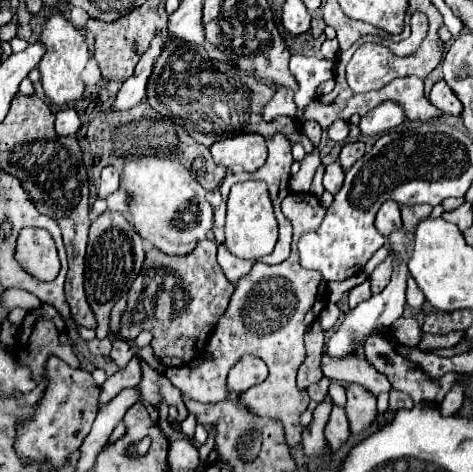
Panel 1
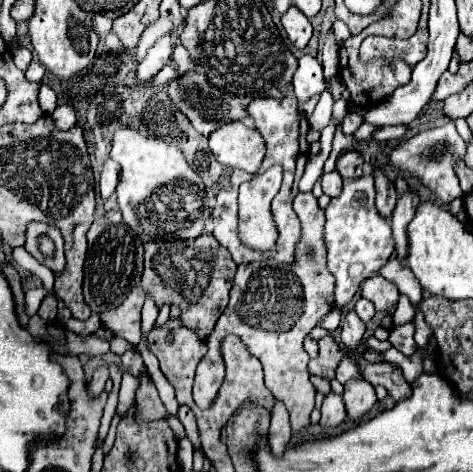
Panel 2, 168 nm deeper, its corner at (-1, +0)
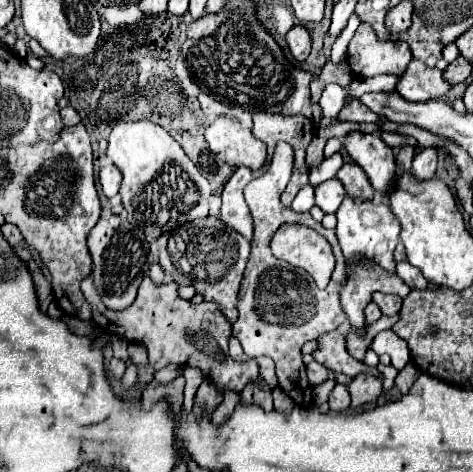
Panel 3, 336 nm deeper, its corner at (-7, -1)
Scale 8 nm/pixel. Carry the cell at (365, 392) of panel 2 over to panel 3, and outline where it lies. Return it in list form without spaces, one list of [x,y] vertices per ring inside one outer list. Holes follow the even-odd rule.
[[[360,373],[350,381],[348,391],[352,397],[352,407],[356,409],[364,403],[376,401],[376,397],[382,393],[382,379],[370,373]]]

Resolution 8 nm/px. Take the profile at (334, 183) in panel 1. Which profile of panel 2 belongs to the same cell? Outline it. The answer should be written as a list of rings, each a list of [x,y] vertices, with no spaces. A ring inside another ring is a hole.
[[[328,172],[322,176],[322,188],[324,194],[328,196],[338,196],[342,192],[342,176],[338,176],[338,172]]]

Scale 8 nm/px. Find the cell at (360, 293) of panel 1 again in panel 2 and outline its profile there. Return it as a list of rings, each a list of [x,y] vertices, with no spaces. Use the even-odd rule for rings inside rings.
[[[358,298],[356,300],[356,304],[354,304],[354,312],[364,320],[364,322],[368,322],[372,316],[374,316],[374,304],[370,304],[370,300],[366,300],[366,298]]]

